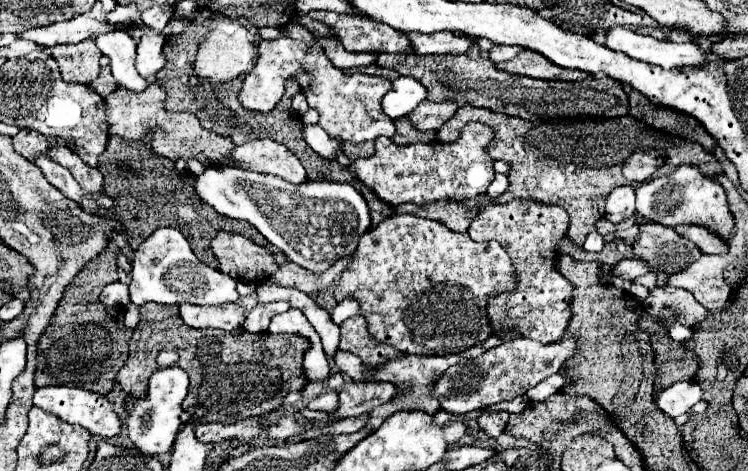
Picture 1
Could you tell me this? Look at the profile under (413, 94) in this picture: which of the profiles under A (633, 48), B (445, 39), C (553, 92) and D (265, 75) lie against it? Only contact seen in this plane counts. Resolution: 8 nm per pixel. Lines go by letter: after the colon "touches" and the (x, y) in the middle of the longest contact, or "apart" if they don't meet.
A: apart
B: apart
C: touches (419, 82)
D: touches (382, 106)

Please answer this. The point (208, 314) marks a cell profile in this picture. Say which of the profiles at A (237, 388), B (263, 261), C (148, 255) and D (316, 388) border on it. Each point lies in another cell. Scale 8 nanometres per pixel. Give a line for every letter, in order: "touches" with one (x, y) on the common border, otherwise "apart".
A: touches (187, 323)
B: apart
C: touches (207, 305)
D: apart

